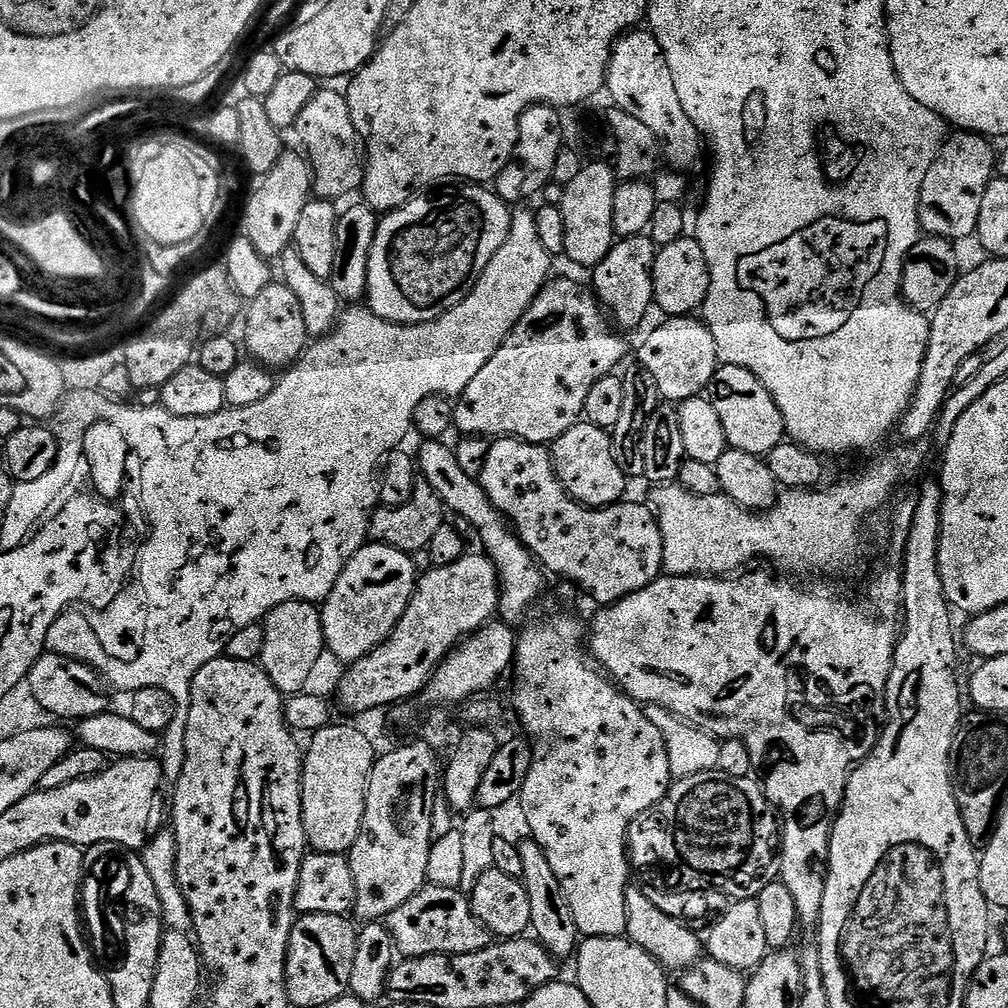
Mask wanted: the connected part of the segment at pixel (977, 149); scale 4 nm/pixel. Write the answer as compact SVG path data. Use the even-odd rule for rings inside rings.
M957 131L945 139L938 158L934 158L934 166L926 170L920 191L918 218L921 229L928 236L959 242L975 235L982 198L994 178L998 164L996 148L991 144L987 137L971 132Z

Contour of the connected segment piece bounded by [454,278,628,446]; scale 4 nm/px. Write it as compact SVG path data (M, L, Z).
M549 279L543 290L537 294L536 301L528 308L526 314L512 329L510 335L505 338L504 345L492 355L490 362L486 362L486 366L482 366L482 370L478 370L478 374L474 374L470 386L466 386L466 390L461 392L455 401L454 428L457 433L460 431L460 434L464 436L478 436L481 438L508 437L527 440L530 444L548 446L562 434L566 434L566 430L570 430L575 424L581 423L584 407L586 406L586 396L590 394L590 388L594 386L594 382L598 382L602 377L613 375L617 371L616 367L623 362L624 355L628 352L627 342L619 336L621 333L610 323L609 317L606 315L600 301L596 299L595 295L587 287L584 288L579 288L572 280Z

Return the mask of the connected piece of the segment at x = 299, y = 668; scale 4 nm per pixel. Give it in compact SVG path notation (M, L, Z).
M291 600L272 609L263 625L264 649L259 663L265 674L282 694L305 691L309 687L308 679L311 678L320 655L325 655L326 652L320 608L315 604L308 604L305 600Z

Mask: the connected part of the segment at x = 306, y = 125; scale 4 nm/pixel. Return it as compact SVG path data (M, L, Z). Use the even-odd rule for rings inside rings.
M317 91L306 110L302 110L295 131L300 132L300 140L304 143L302 152L312 168L312 187L319 199L341 202L351 192L361 191L366 171L362 163L362 141L350 118L348 97L343 91Z

